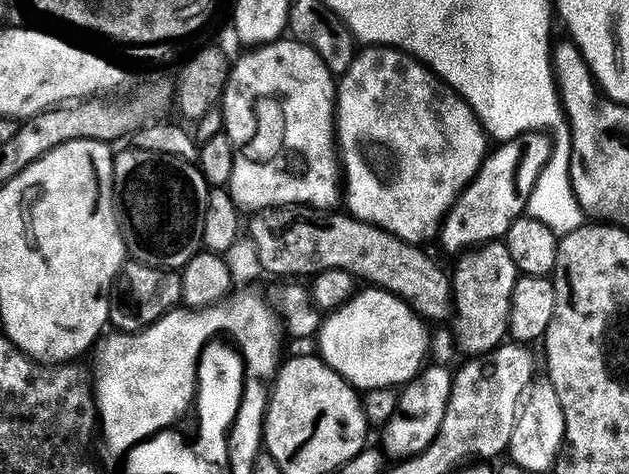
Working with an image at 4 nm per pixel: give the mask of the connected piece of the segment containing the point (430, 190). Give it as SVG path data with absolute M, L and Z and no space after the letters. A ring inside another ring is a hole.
M392 48L362 50L365 51L362 54L360 51L354 57L351 68L340 79L337 88L335 146L343 163L343 206L345 202L344 209L351 218L386 230L404 242L421 244L424 238L431 237L433 233L434 237L438 233L461 193L481 171L487 157L487 135L472 108L428 66L422 66L417 59ZM369 102L387 102L387 112L383 110L381 114L375 114ZM373 116L379 116L379 120L375 120L375 134L365 132L367 146L361 148L363 118L367 118L365 126L369 130L369 126L373 128L373 120L369 124L369 118ZM351 126L359 126L359 138L353 138Z

